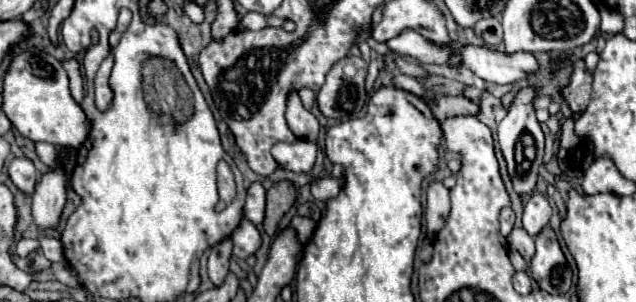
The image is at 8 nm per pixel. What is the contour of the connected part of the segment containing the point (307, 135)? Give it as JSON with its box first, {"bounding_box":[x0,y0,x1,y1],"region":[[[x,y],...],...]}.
{"bounding_box":[287,91,319,141],"region":[[[293,91],[289,95],[287,101],[287,123],[291,127],[291,131],[299,137],[299,139],[307,139],[307,141],[315,141],[317,133],[319,133],[319,123],[313,117],[313,113],[309,113],[301,101],[299,95]]]}

